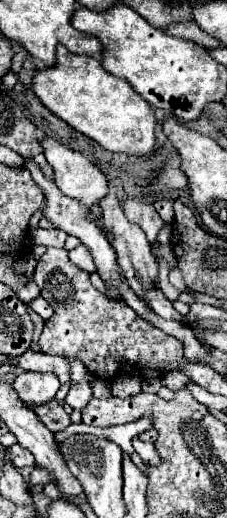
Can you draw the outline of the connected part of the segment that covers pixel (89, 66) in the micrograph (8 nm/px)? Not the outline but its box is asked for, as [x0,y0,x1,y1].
[33,46,155,154]

